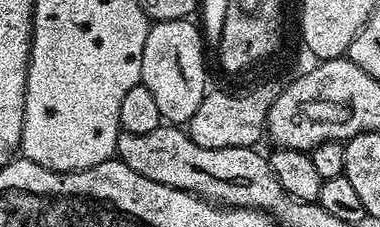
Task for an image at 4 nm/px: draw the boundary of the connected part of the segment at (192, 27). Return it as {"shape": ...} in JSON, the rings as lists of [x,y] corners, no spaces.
{"shape":[[[190,18],[151,23],[148,38],[144,38],[141,84],[151,92],[167,125],[189,125],[192,114],[196,114],[200,102],[206,97],[206,56],[202,48],[204,37],[199,25]]]}

